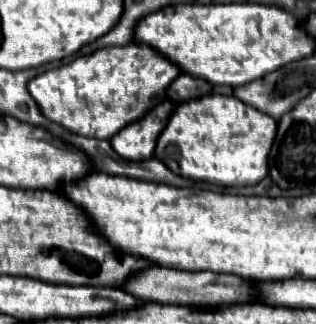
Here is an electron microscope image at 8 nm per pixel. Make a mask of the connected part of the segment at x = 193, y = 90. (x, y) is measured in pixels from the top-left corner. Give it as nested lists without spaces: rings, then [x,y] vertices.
[[[179,74],[173,84],[167,88],[167,98],[175,100],[175,104],[187,100],[187,98],[197,98],[197,96],[205,96],[211,92],[211,84],[203,82],[203,80],[195,80],[193,76],[183,76]]]

